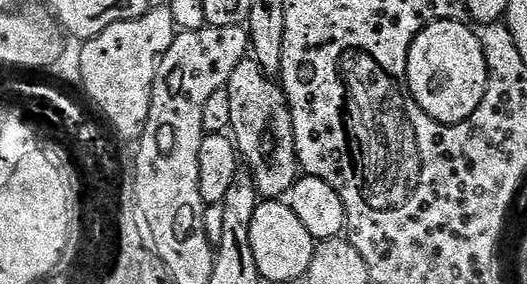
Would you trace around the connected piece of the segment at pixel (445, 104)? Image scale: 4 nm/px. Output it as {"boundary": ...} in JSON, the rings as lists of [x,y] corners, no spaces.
{"boundary":[[[441,18],[429,21],[416,34],[407,56],[408,90],[415,102],[431,119],[452,124],[468,119],[482,102],[489,82],[488,65],[479,33],[466,26],[461,19]]]}

